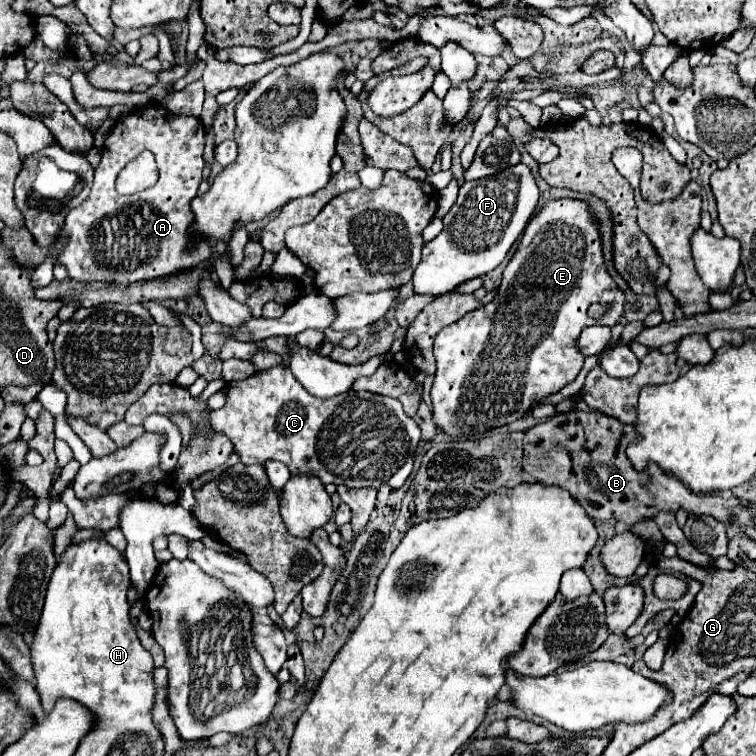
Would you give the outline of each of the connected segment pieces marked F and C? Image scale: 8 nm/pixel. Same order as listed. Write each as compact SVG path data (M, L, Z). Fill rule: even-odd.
M523 163L487 179L465 181L455 205L443 217L443 231L423 245L421 263L413 273L413 291L417 295L441 297L461 283L493 271L523 233L537 201L539 189L529 167Z
M283 365L271 371L259 371L253 379L231 383L227 403L209 415L209 423L215 431L231 439L235 453L245 465L281 461L293 475L315 475L325 485L333 483L345 487L379 489L381 485L389 485L391 489L401 489L413 471L413 457L421 439L419 425L405 415L397 399L353 389L331 399L319 399L307 393L307 389Z

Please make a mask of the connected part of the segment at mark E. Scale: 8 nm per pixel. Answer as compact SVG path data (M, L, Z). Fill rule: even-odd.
M577 199L549 201L527 225L519 249L503 271L497 297L485 307L479 307L457 323L441 329L435 337L437 373L431 387L433 423L449 437L461 437L471 433L485 433L521 419L541 399L575 381L585 361L577 349L579 333L589 325L613 327L623 311L625 295L605 269L599 225L595 223L595 217L587 205ZM591 303L609 307L603 319L587 317L587 307Z

